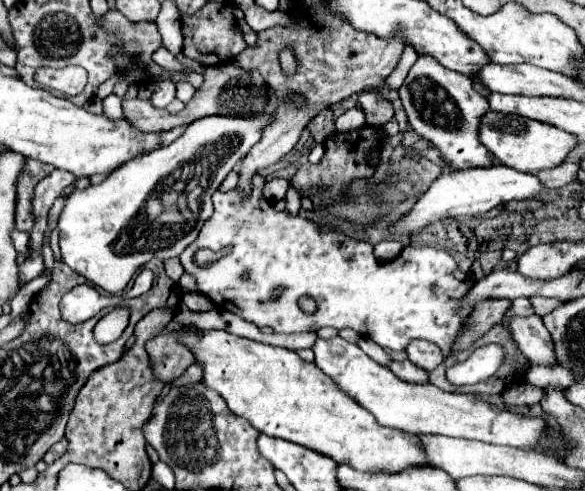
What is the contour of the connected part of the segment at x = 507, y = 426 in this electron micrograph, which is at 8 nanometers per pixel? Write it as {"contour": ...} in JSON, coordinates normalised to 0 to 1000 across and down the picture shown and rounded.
{"contour":[[[581,684],[564,690],[544,690],[533,707],[537,739],[550,752],[574,784],[602,804],[612,825],[629,833],[643,857],[656,870],[684,874],[691,882],[738,882],[738,886],[762,886],[762,890],[790,890],[790,894],[814,894],[844,906],[872,906],[889,914],[906,914],[916,902],[930,910],[961,910],[968,914],[964,890],[937,894],[930,886],[930,853],[916,849],[892,849],[875,837],[862,837],[814,804],[790,804],[790,800],[766,800],[742,784],[708,784],[680,772],[663,747],[646,743],[636,735],[612,703],[595,699]]]}

